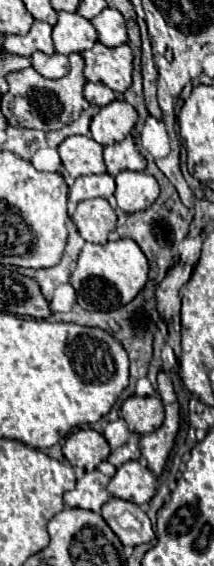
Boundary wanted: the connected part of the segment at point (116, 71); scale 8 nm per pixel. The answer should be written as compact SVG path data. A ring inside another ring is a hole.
M97 42L91 50L81 52L85 60L85 78L89 82L101 82L113 92L123 94L131 84L133 52L127 44L109 48Z

